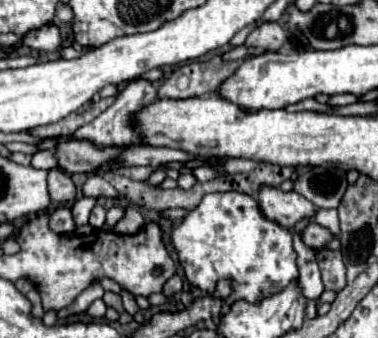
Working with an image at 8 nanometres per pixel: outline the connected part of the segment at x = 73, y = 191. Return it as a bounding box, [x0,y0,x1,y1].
[49,168,77,202]

